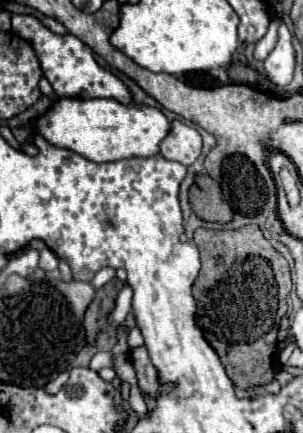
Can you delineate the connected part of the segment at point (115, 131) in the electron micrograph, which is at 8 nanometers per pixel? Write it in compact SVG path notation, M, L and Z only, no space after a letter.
M60 99L44 115L32 119L30 123L50 145L70 149L96 163L150 157L158 153L160 141L170 131L170 121L160 109L122 105L114 99Z

